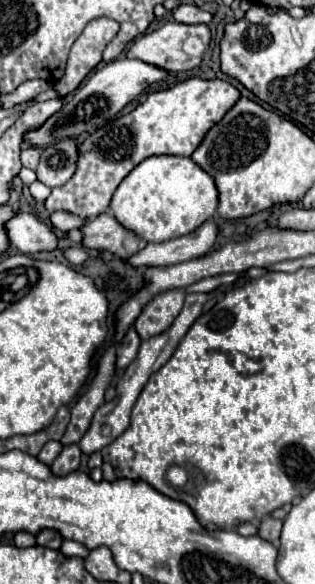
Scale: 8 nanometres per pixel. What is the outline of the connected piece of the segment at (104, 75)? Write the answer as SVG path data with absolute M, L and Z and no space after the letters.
M113 60L109 64L105 64L103 68L99 68L97 72L91 74L91 78L85 82L85 86L79 86L73 96L69 98L69 102L63 104L63 108L59 112L55 112L55 116L49 116L39 128L27 132L27 136L23 136L25 144L33 146L33 148L47 148L47 144L55 144L59 140L65 138L77 138L83 132L89 132L97 126L103 126L107 120L115 118L117 112L127 106L129 102L133 102L149 84L159 82L167 76L165 70L145 64L141 60Z

